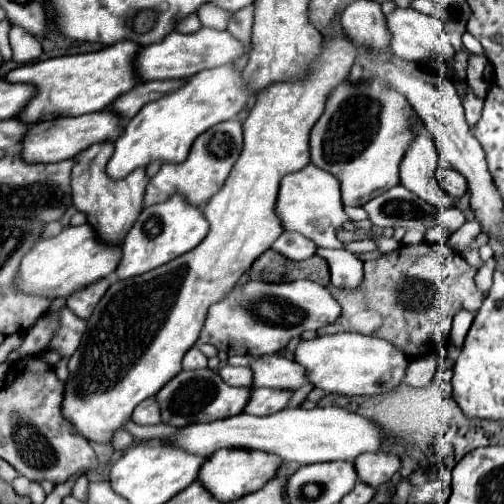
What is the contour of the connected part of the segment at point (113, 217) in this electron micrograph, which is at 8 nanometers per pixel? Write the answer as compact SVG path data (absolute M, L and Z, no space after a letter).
M105 141L99 145L91 145L81 155L77 155L77 165L73 169L73 205L77 211L87 215L87 223L95 229L99 241L107 245L123 245L125 235L137 221L141 209L143 209L143 195L147 187L145 169L135 169L135 173L127 175L125 179L111 179L105 173L105 165L109 161L109 155L113 153L113 141Z

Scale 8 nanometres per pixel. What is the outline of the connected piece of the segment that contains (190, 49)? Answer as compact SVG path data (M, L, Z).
M203 27L191 35L173 31L163 41L141 47L141 51L135 59L135 69L143 81L179 79L179 77L191 77L203 69L213 69L213 67L221 67L227 63L235 63L239 57L247 55L249 51L251 51L251 43L247 45L247 43L235 39L229 31L215 31L215 29L207 29L207 27Z

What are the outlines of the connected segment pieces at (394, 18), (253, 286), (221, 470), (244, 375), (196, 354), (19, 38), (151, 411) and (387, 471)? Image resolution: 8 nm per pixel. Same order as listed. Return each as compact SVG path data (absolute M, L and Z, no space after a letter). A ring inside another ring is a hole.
M397 7L389 15L385 15L385 19L387 19L389 35L391 35L391 51L395 51L395 55L403 57L405 61L421 61L423 57L449 59L455 55L455 49L451 47L439 19L423 15L411 7L407 7L407 9Z
M309 279L291 283L265 283L247 281L235 285L225 299L213 303L207 313L205 327L199 343L211 343L227 355L267 355L281 351L291 337L303 331L317 331L323 325L333 323L339 317L339 303L331 293ZM271 347L279 347L269 351Z
M219 449L201 467L199 481L209 493L215 495L215 499L237 501L239 497L255 493L255 489L261 489L265 483L269 483L277 475L281 465L283 459L279 459L273 453L253 451L253 449Z
M225 365L225 367L219 369L219 375L231 387L243 387L243 383L249 383L249 387L251 387L251 369L249 367Z
M195 345L195 347L191 347L189 351L187 351L187 355L183 357L183 369L203 369L203 367L207 367L207 357L199 351L199 347Z
M11 27L9 41L11 41L11 49L13 49L13 61L17 61L17 63L31 63L41 55L39 39L21 27Z
M151 397L151 399L143 401L143 403L135 409L135 413L133 413L131 419L133 419L137 425L157 425L157 423L161 423L157 399Z
M365 453L355 461L357 479L371 487L387 483L397 473L399 467L401 467L399 457L391 453Z

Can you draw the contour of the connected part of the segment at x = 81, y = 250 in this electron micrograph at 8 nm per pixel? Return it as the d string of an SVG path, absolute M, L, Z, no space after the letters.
M87 223L79 227L69 227L51 239L37 241L25 253L15 277L15 287L25 295L67 299L71 293L111 275L117 269L119 259L121 247L107 249L107 245L99 245L99 241L95 241L95 233L91 233L91 227Z

